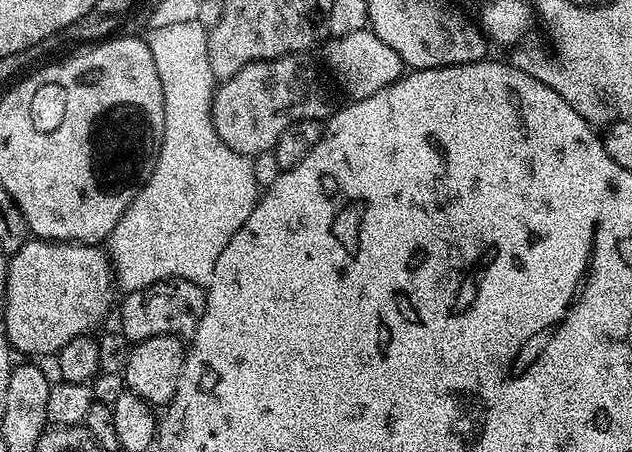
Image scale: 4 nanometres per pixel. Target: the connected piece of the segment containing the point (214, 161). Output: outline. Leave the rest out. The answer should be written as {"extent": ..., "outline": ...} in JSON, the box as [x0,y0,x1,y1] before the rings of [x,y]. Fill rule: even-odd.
{"extent":[105,19,257,293],"outline":[[[193,19],[150,28],[147,33],[145,42],[151,51],[153,65],[157,65],[157,77],[163,90],[163,138],[159,141],[159,153],[150,175],[146,176],[134,201],[105,240],[114,282],[123,293],[148,287],[162,279],[184,279],[200,285],[210,283],[213,265],[217,265],[221,249],[225,249],[233,233],[245,225],[257,202],[252,160],[225,145],[215,132],[215,122],[211,119],[217,77],[209,65],[208,28]]]}

